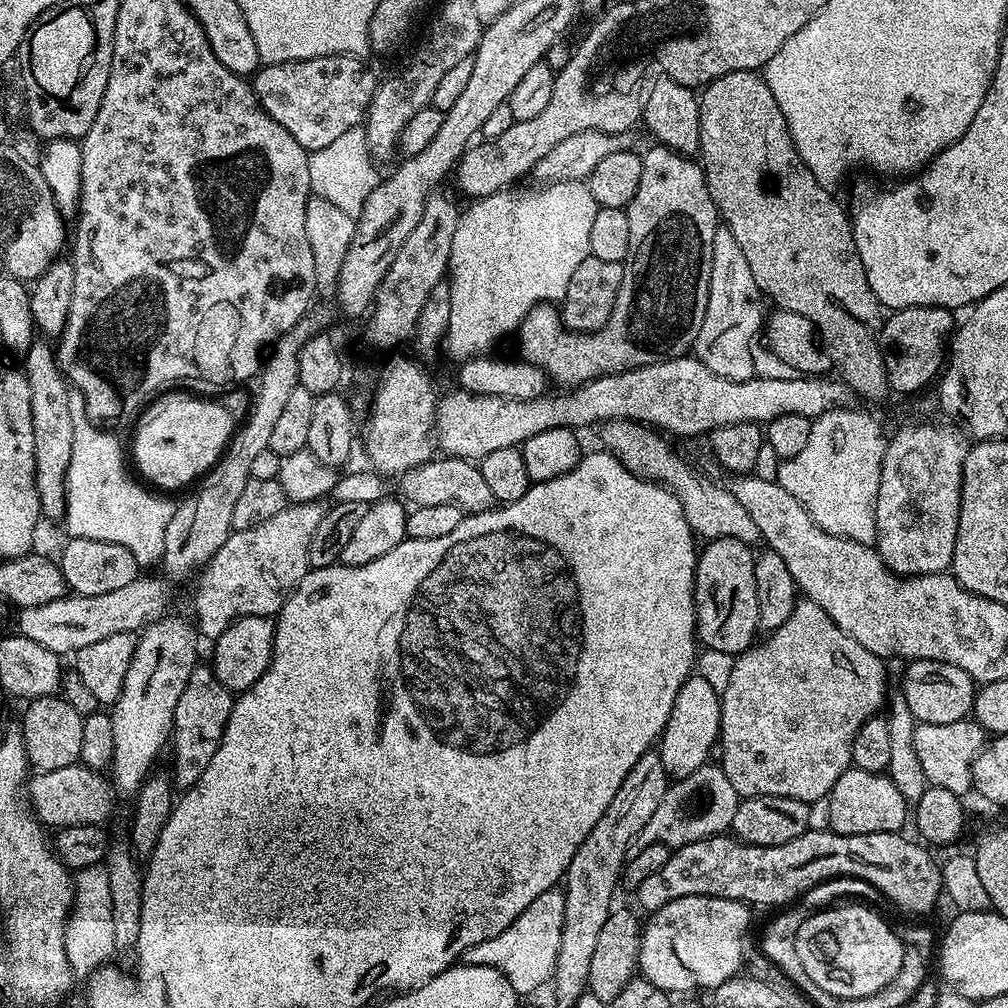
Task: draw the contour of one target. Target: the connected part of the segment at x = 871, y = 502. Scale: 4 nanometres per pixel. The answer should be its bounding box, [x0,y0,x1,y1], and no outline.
[774,406,886,544]

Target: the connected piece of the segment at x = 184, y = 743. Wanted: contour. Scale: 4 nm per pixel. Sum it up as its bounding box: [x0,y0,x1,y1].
[171,666,234,790]

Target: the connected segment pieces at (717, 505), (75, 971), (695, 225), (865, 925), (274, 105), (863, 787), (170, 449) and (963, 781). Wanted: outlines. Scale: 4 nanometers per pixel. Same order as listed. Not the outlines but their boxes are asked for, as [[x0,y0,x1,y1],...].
[[603,420,761,546],[64,864,114,978],[519,143,718,386],[796,904,905,999],[250,56,378,153],[826,767,910,834],[130,394,234,490],[914,718,986,798]]

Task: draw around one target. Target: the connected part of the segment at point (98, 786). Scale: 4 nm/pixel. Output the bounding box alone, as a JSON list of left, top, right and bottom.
[26,763,118,830]

